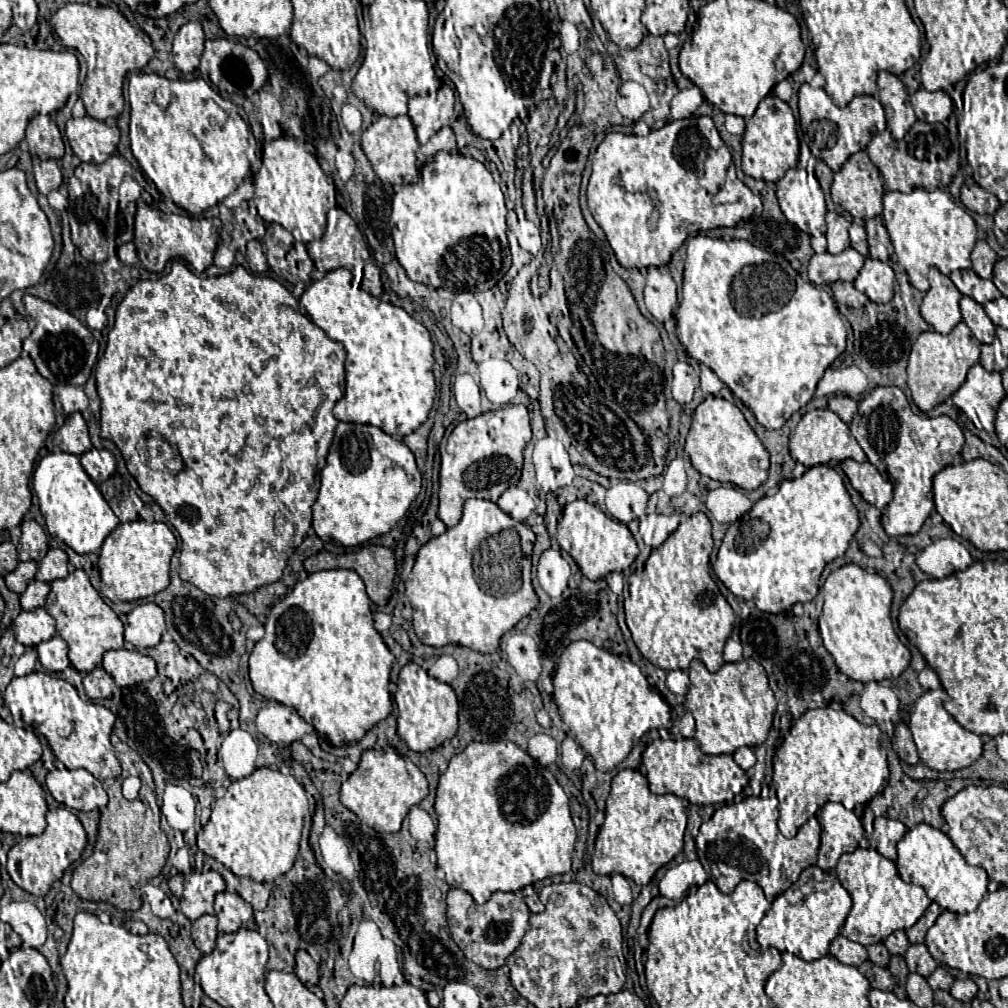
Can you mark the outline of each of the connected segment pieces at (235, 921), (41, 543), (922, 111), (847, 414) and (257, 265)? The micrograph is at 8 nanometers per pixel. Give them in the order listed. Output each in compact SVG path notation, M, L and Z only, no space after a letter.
M224 891L216 895L216 917L220 933L234 933L250 921L252 907L238 893Z
M32 519L22 521L20 525L22 537L17 545L20 561L40 561L48 551L48 535L46 531Z
M918 89L912 97L912 107L914 113L920 121L928 121L928 123L936 123L936 121L946 121L954 109L954 103L950 99L948 93L944 91L926 91L926 89Z
M834 395L828 399L828 409L832 409L844 423L850 423L858 411L858 403L846 395Z
M250 241L250 243L248 243L246 261L248 261L248 267L250 267L254 273L264 273L264 271L268 269L266 255L264 255L264 251L262 251L260 241Z

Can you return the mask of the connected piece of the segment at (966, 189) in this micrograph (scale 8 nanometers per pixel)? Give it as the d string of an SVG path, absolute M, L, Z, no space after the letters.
M968 183L968 185L962 187L960 201L964 203L966 209L970 209L978 215L994 215L1001 205L992 193L988 193L986 189L982 189L976 183Z

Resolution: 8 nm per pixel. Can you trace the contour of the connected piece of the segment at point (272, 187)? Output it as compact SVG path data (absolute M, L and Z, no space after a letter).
M282 136L264 145L262 169L254 179L254 203L266 223L278 223L288 229L296 241L310 243L324 235L326 215L336 207L336 188L304 144Z

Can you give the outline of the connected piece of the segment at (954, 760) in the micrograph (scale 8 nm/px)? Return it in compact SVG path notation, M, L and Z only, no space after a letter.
M944 689L926 691L914 705L914 713L910 715L910 731L914 735L914 743L918 747L918 755L924 765L936 771L956 771L962 767L972 765L980 753L982 753L982 739L976 733L966 731L962 725L956 723L956 719L944 709L942 695L946 695Z

